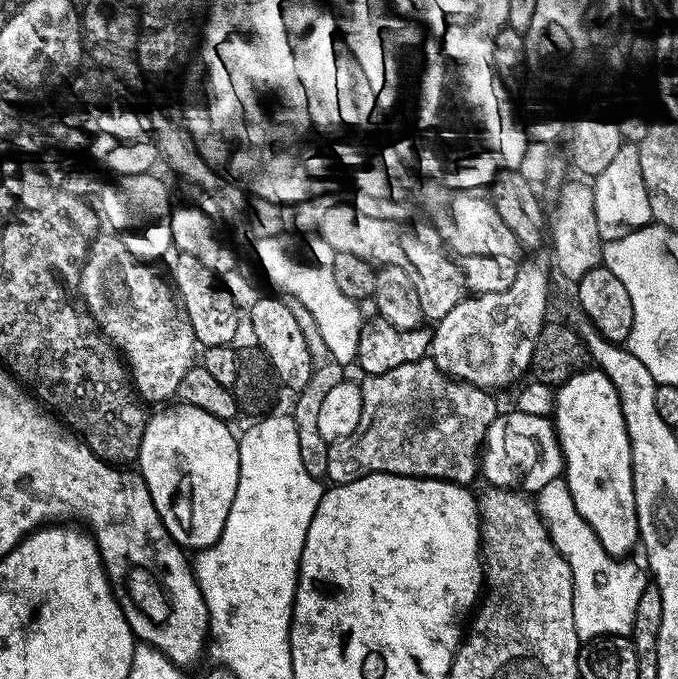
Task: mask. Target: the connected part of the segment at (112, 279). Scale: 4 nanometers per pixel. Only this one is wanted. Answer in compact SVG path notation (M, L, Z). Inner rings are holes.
M111 230L101 231L96 239L93 240L91 246L89 246L88 257L85 258L82 270L78 273L78 295L80 299L83 300L84 305L88 307L89 314L94 318L94 322L100 327L105 338L111 342L112 347L115 348L117 353L122 357L130 373L130 383L137 397L149 405L152 403L156 404L152 406L160 406L175 397L176 391L178 390L178 382L182 382L182 377L186 375L186 370L190 370L194 367L194 361L198 356L198 345L196 343L196 335L190 326L190 322L182 315L181 309L178 307L178 300L174 295L173 285L166 279L165 273L163 276L162 273L155 272L152 268L155 267L153 267L151 263L139 260L134 254L130 254L130 250L126 250L126 242L122 242L122 238L116 235L115 232Z

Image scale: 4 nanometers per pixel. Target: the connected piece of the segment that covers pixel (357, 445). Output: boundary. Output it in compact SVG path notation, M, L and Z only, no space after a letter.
M431 358L406 362L394 370L373 376L365 375L363 379L359 381L362 390L362 418L358 421L358 430L354 430L350 438L335 440L328 446L330 462L327 479L332 484L354 482L366 474L381 472L471 485L471 480L481 471L480 458L486 430L490 430L490 422L494 422L498 414L496 400L492 397L495 395L489 389L452 379Z

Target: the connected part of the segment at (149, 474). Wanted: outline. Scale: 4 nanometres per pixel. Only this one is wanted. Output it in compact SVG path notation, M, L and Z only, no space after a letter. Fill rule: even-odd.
M179 402L169 403L167 406L161 407L149 415L148 425L142 434L138 471L150 490L150 498L154 498L154 506L166 526L166 530L176 539L176 543L180 545L181 549L188 550L188 548L192 548L191 550L199 550L208 548L214 542L218 542L218 538L228 521L230 506L234 506L234 494L238 490L238 474L240 473L240 442L237 433L235 431L232 433L228 428L231 428L229 421L214 418L214 414L208 414L206 410L202 410L198 406L190 406L189 404Z

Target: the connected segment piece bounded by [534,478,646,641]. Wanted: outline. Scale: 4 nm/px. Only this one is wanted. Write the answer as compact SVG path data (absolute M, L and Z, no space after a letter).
M563 478L550 482L535 497L534 503L548 527L556 549L566 558L574 578L574 626L581 641L595 636L628 636L634 622L634 610L646 586L643 567L631 564L631 559L617 558L606 552L602 542L588 523L578 514L574 498L570 498L568 483Z

